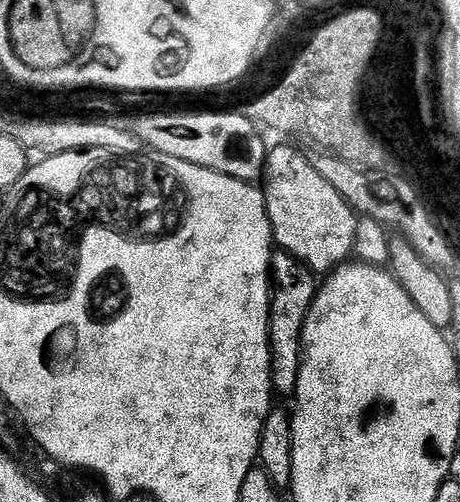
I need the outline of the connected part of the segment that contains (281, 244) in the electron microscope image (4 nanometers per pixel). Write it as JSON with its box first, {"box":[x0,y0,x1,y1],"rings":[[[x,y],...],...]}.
{"box":[264,144,359,276],"rings":[[[286,144],[290,146],[274,146],[269,147],[266,156],[266,169],[264,171],[264,197],[266,199],[266,211],[268,212],[268,220],[270,221],[270,231],[274,234],[274,241],[278,250],[287,250],[292,256],[296,256],[314,271],[315,275],[326,276],[343,265],[354,253],[354,241],[356,240],[356,228],[358,227],[359,215],[356,213],[353,206],[346,201],[346,197],[340,192],[336,192],[336,188],[332,188],[332,184],[328,184],[328,180],[324,180],[324,176],[320,176],[320,172],[316,172],[313,161],[309,157],[305,158],[300,151],[297,150],[297,145]]]}

